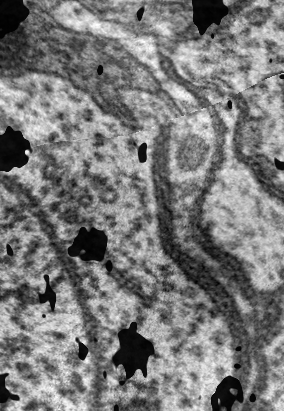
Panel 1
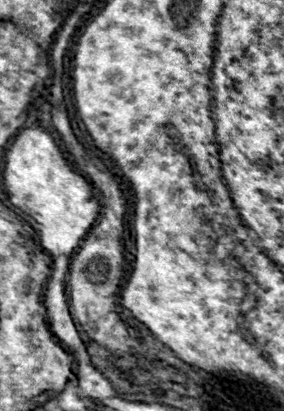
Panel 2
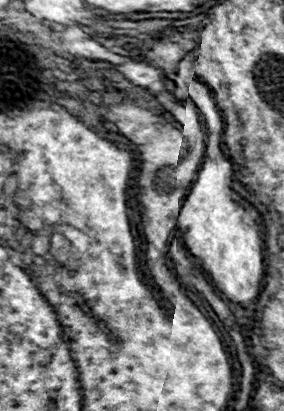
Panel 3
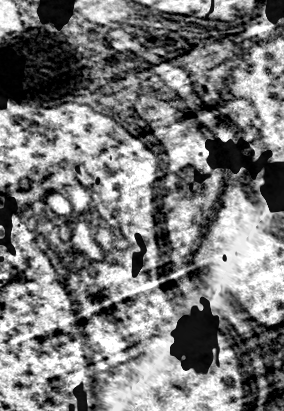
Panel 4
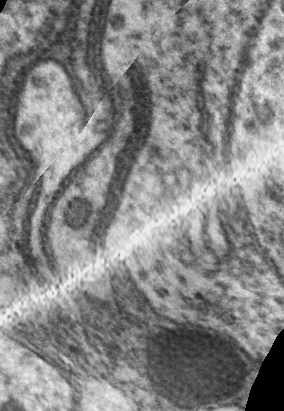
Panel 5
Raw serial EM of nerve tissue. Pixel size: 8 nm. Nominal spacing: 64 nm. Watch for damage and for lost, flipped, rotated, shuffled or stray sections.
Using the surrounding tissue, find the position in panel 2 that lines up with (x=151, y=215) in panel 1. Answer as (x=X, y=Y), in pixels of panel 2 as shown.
(x=143, y=219)

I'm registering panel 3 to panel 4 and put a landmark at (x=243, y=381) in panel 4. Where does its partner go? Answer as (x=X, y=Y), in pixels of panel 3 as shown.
(x=228, y=362)

